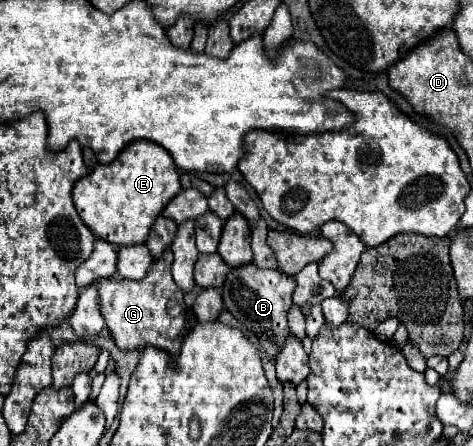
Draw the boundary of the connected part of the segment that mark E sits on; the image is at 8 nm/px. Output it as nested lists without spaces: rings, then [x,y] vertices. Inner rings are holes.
[[[136,140],[130,142],[114,162],[100,164],[90,170],[90,174],[76,180],[72,200],[94,236],[108,240],[114,246],[128,246],[146,242],[156,216],[178,192],[180,174],[172,156],[154,142]]]

